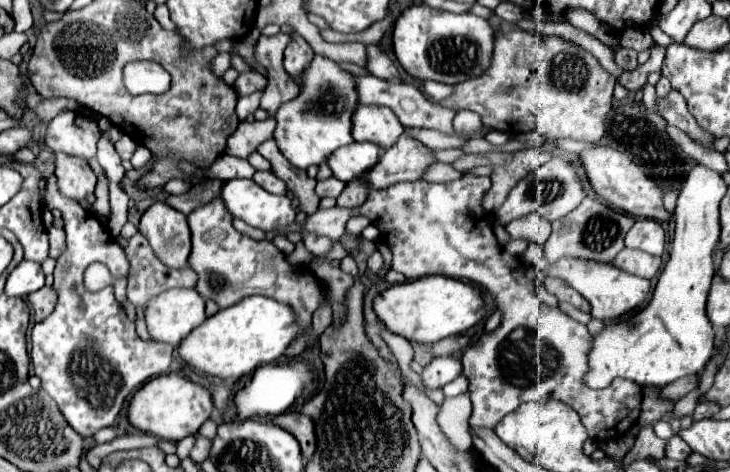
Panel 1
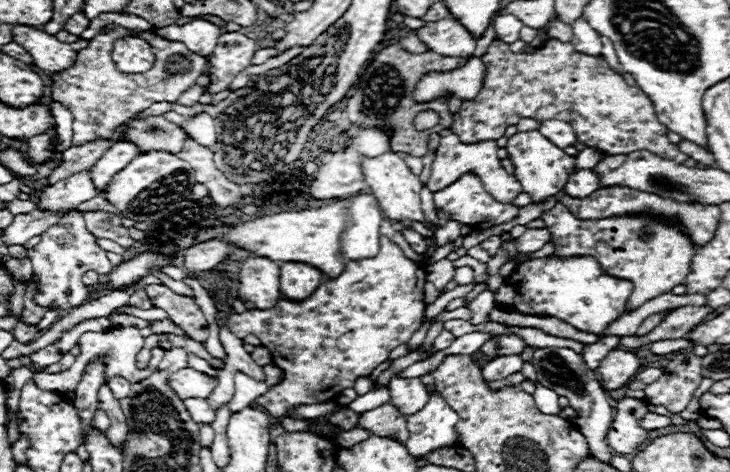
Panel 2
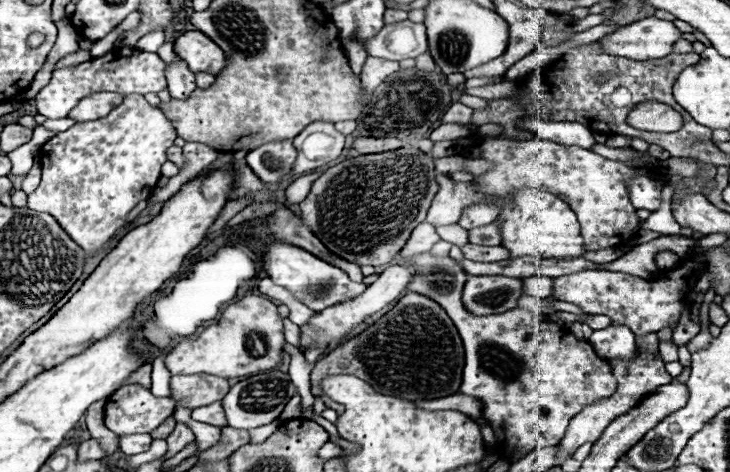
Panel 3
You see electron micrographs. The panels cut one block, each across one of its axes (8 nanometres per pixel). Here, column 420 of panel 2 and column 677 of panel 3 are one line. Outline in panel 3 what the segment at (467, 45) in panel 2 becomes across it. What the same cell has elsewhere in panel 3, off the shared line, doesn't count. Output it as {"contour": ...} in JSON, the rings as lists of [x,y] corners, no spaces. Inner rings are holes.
{"contour":[[[646,18],[628,24],[602,40],[606,54],[624,56],[630,60],[654,60],[672,54],[672,46],[680,40],[682,32],[674,22]]]}

